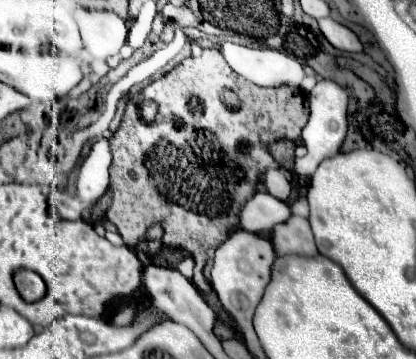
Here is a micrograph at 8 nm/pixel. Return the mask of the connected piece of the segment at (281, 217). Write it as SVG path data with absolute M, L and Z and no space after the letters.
M266 191L256 193L242 211L242 229L250 233L268 233L276 223L286 221L292 215L308 217L306 197L296 197L294 203L280 201Z

